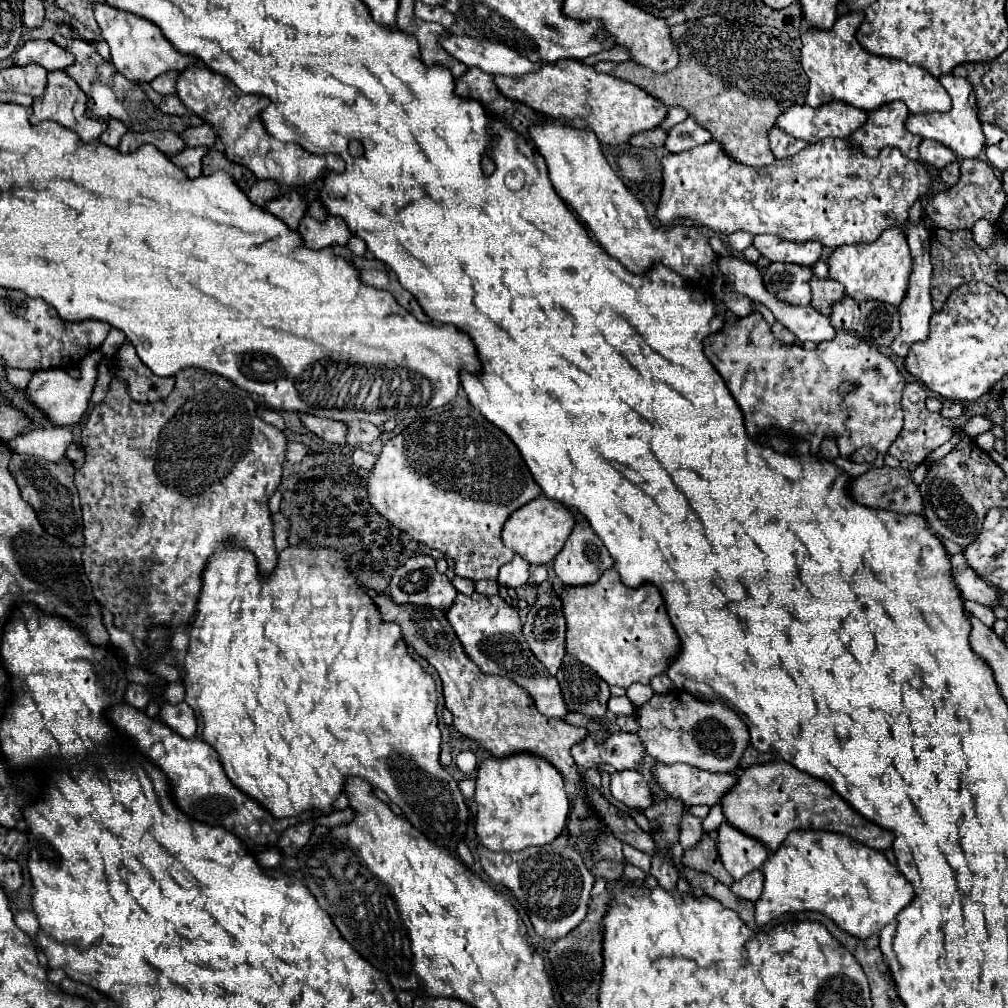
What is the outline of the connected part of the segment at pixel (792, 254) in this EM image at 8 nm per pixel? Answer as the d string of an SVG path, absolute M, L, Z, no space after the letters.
M771 234L755 236L753 246L761 252L761 256L769 258L771 262L789 262L801 266L815 266L823 250L823 246L817 242L799 244L791 240L781 240L779 236L771 236Z

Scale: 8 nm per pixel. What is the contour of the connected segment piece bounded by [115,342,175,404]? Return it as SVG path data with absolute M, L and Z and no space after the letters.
M125 342L117 352L117 372L115 378L127 384L127 392L135 402L157 402L169 396L175 386L175 378L155 376L137 356L131 342Z

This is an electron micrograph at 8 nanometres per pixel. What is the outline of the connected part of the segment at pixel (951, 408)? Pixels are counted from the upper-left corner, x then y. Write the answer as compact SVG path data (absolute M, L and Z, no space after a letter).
M943 400L943 410L941 416L945 418L957 418L965 412L965 406L961 402L953 402L953 400Z

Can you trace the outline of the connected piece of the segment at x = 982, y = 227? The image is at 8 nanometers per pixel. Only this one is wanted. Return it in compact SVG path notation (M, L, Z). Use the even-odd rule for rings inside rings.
M979 220L975 226L973 226L973 240L979 244L979 246L989 246L991 240L993 240L993 224L989 224L987 220Z

